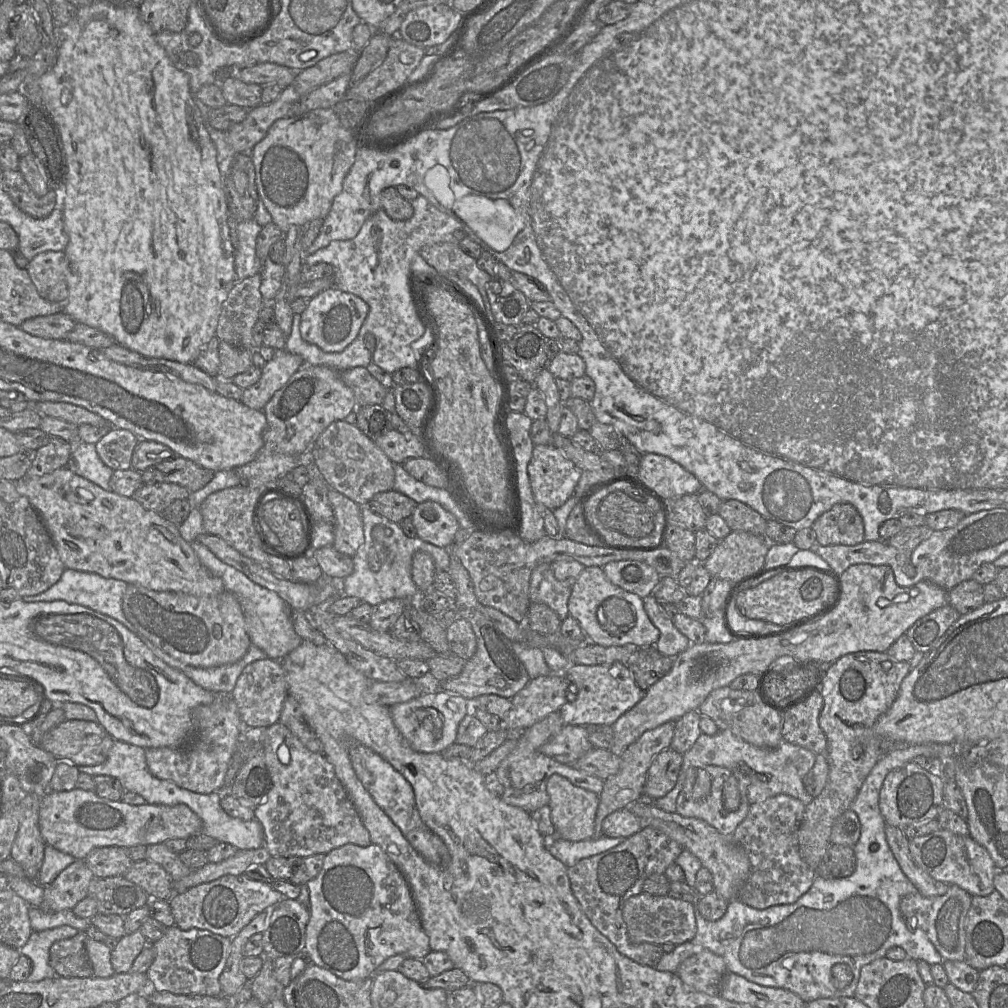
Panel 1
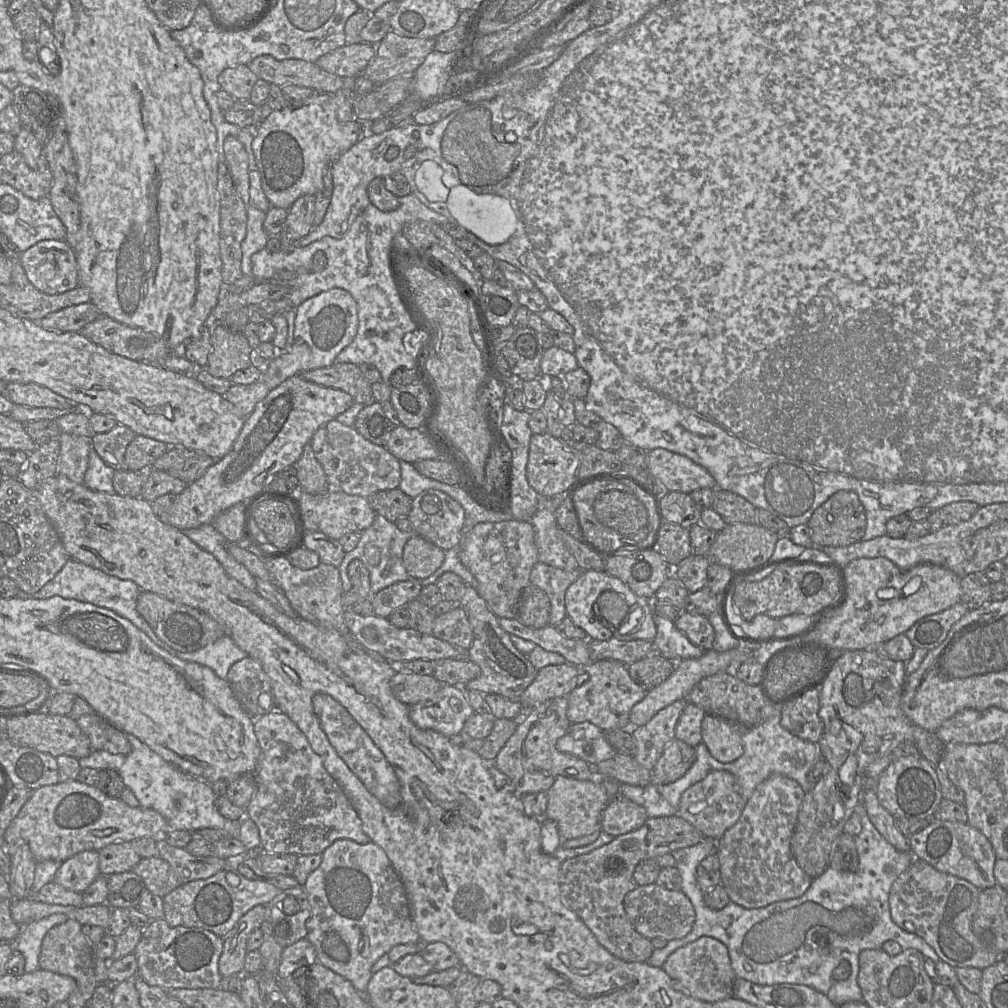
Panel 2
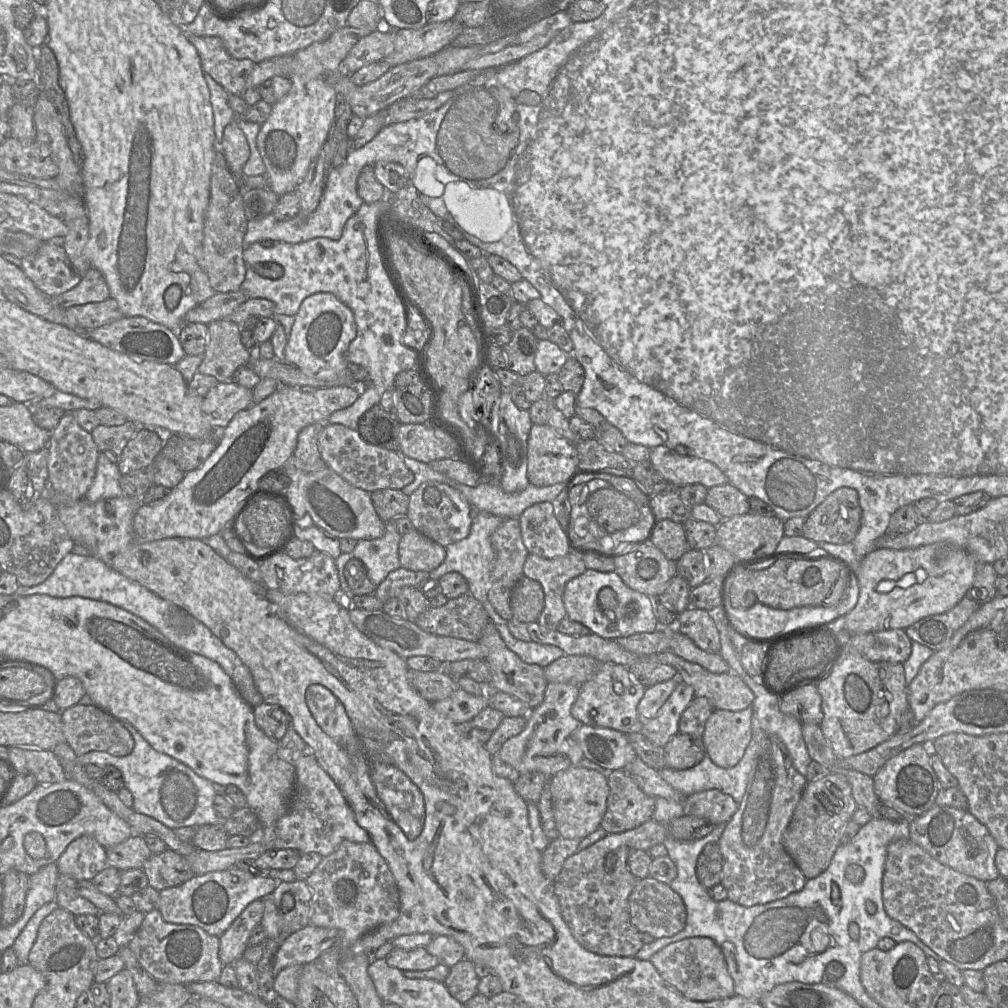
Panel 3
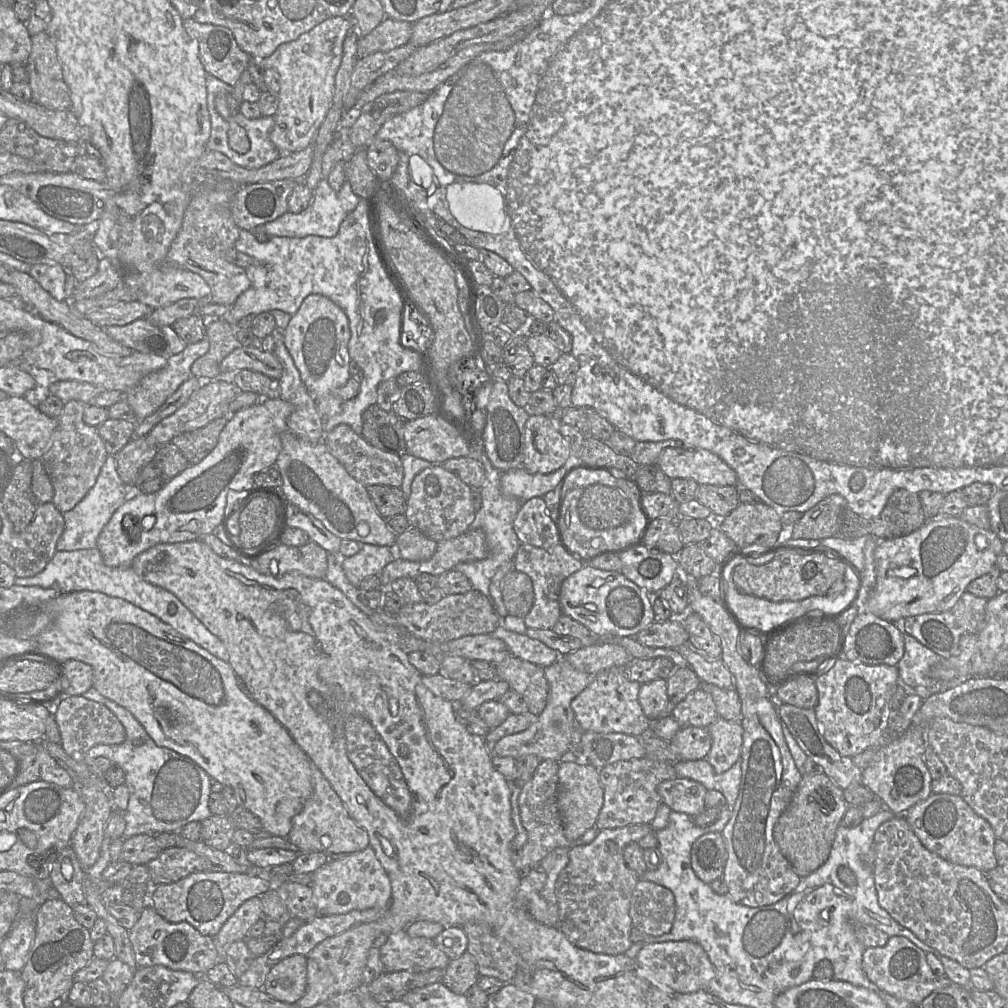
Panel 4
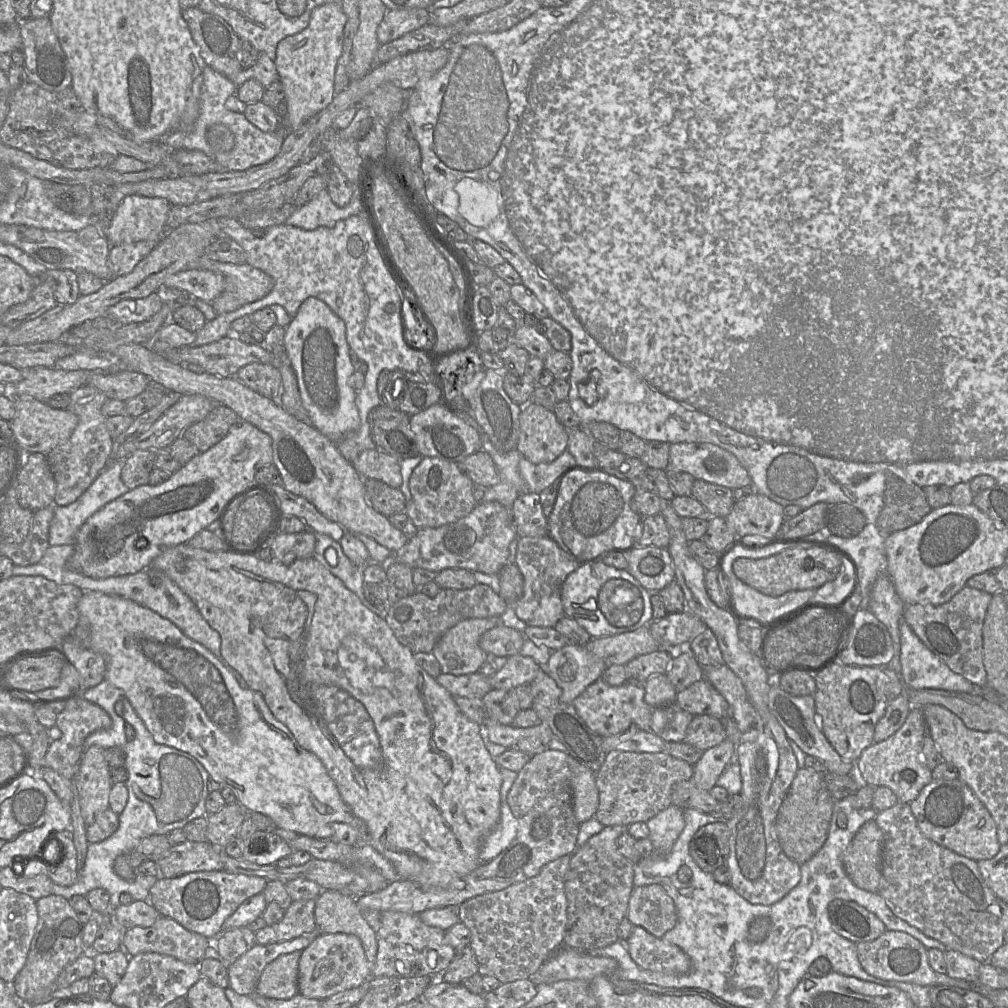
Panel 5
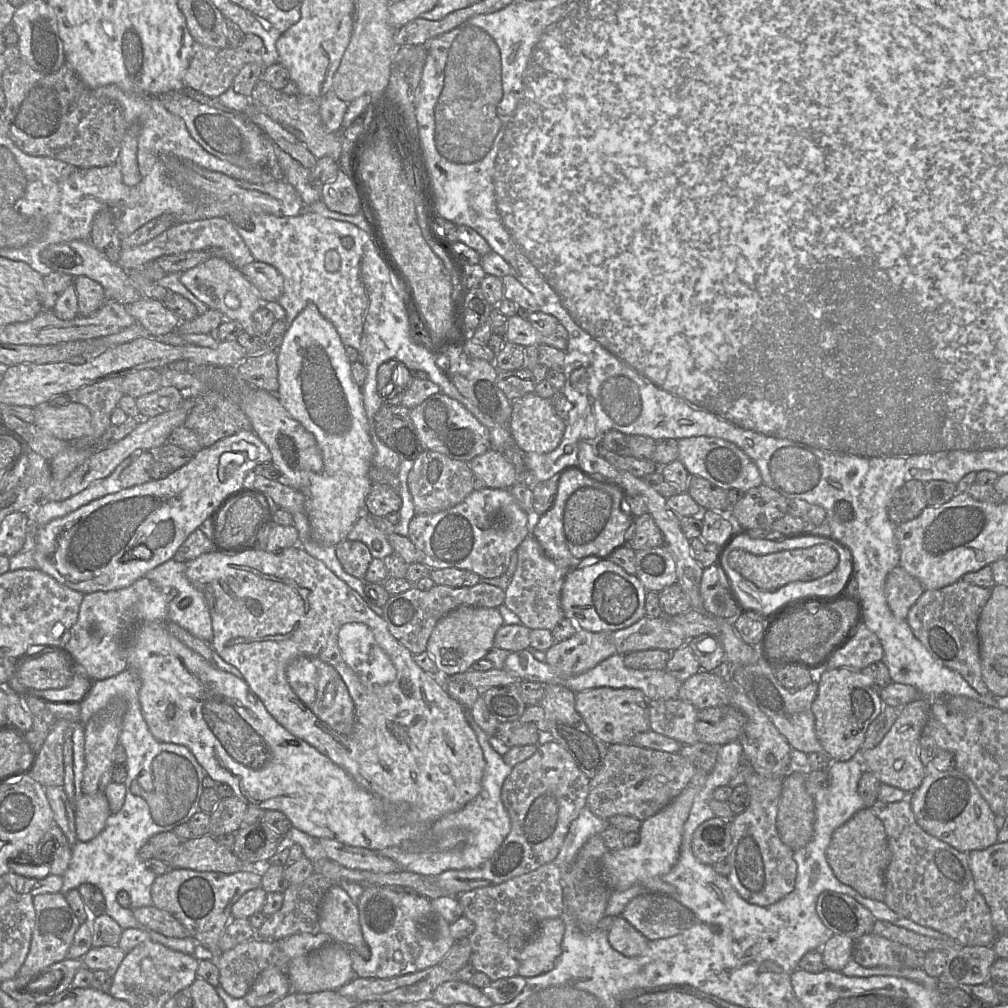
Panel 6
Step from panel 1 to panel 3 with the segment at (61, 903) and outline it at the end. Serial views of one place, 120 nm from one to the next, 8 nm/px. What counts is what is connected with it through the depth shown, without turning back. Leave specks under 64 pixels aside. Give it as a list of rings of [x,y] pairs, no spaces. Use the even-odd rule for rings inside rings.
[[[91,835],[73,840],[57,861],[58,873],[77,881],[93,880],[107,865],[106,849]]]

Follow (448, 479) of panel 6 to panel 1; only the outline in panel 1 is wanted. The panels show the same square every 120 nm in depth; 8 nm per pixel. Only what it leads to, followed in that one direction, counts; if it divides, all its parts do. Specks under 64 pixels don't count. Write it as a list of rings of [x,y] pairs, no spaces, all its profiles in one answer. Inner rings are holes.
[[[434,501],[419,503],[411,518],[417,536],[437,547],[450,546],[460,528],[456,517]]]

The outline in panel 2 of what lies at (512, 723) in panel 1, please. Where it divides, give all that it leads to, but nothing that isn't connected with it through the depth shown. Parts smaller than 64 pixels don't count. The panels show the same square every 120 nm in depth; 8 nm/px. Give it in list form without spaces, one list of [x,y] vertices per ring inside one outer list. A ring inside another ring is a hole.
[[[567,662],[545,666],[537,671],[535,679],[523,692],[519,703],[524,710],[533,709],[550,699],[566,697],[587,679],[587,673],[578,675],[577,666]]]

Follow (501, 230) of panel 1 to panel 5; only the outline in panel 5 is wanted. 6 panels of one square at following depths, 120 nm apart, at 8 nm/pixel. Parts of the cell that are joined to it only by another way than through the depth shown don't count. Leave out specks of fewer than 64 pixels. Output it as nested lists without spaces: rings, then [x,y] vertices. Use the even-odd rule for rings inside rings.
[[[470,179],[470,184],[459,182],[456,190],[459,195],[459,214],[474,226],[489,226],[505,208],[504,185],[501,189]]]

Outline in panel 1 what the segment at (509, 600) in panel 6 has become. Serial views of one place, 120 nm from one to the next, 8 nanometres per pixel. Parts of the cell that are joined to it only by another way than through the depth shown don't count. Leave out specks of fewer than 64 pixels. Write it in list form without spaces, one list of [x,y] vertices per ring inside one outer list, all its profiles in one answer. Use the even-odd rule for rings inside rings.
[[[551,563],[537,566],[531,573],[529,584],[530,603],[543,603],[549,606],[561,621],[569,615],[568,600],[571,586],[557,580]]]

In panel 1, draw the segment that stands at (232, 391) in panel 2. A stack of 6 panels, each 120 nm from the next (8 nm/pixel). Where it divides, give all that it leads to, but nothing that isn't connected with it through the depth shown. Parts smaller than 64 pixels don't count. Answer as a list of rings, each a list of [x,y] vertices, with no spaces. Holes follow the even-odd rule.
[[[285,349],[276,350],[274,357],[261,369],[260,379],[243,389],[240,401],[254,410],[263,410],[275,392],[281,389],[303,365],[304,360]]]

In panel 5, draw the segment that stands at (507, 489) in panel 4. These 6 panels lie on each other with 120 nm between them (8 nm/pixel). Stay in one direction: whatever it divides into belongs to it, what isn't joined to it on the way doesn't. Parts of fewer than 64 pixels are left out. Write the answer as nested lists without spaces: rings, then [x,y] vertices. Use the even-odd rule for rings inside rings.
[[[566,449],[550,463],[535,464],[522,456],[519,462],[519,470],[525,481],[526,490],[539,494],[574,465],[576,465],[576,461]]]

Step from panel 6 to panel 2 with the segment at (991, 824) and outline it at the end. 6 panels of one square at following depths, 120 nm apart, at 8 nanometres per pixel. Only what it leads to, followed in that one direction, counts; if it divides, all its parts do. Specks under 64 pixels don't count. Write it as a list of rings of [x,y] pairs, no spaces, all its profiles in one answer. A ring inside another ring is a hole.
[[[933,820],[926,828],[908,837],[911,852],[940,872],[964,879],[980,890],[997,884],[994,865],[997,856],[986,836],[968,823]]]

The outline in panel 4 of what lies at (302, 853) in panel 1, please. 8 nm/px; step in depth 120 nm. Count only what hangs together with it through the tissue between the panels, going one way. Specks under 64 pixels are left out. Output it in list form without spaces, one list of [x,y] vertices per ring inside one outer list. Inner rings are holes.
[[[312,765],[312,794],[302,810],[292,819],[287,839],[300,852],[323,852],[327,855],[350,854],[367,848],[368,833],[349,816],[348,811],[321,771]]]

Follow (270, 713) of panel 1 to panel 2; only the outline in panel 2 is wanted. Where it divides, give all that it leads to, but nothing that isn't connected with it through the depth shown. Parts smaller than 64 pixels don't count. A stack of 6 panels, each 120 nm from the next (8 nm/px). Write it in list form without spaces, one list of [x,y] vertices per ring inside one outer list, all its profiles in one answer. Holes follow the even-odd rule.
[[[247,656],[235,662],[226,680],[243,710],[253,720],[278,710],[270,679],[256,659]]]

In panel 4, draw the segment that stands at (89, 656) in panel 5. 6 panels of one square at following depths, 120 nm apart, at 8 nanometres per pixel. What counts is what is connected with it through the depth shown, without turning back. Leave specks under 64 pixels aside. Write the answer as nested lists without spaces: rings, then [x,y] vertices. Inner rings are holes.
[[[70,659],[62,663],[62,689],[61,696],[80,696],[87,692],[94,682],[94,672],[90,665]]]

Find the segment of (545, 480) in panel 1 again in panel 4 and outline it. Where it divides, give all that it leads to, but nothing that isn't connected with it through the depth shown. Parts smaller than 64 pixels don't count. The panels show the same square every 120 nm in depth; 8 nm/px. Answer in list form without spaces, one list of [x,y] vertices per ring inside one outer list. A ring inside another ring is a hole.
[[[530,415],[525,424],[522,467],[530,473],[548,474],[571,457],[569,441],[559,432],[553,416]]]

